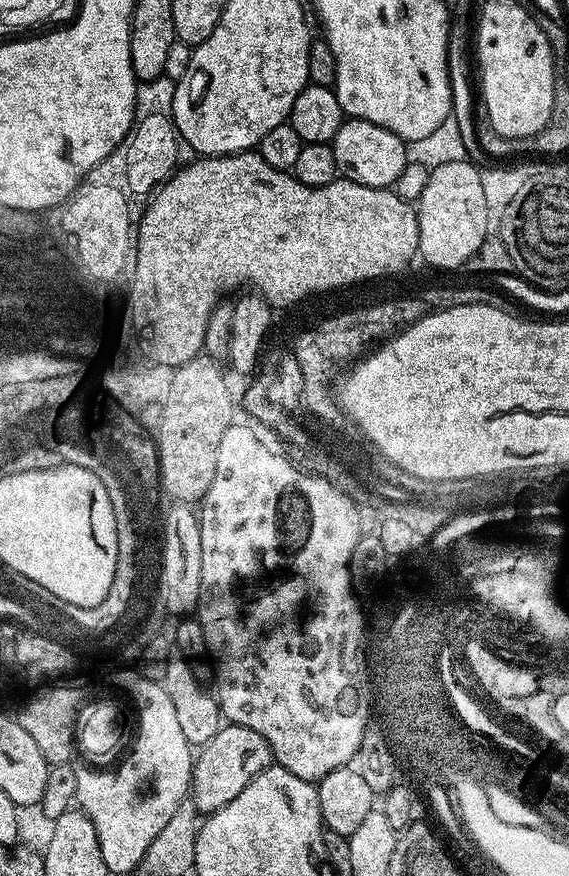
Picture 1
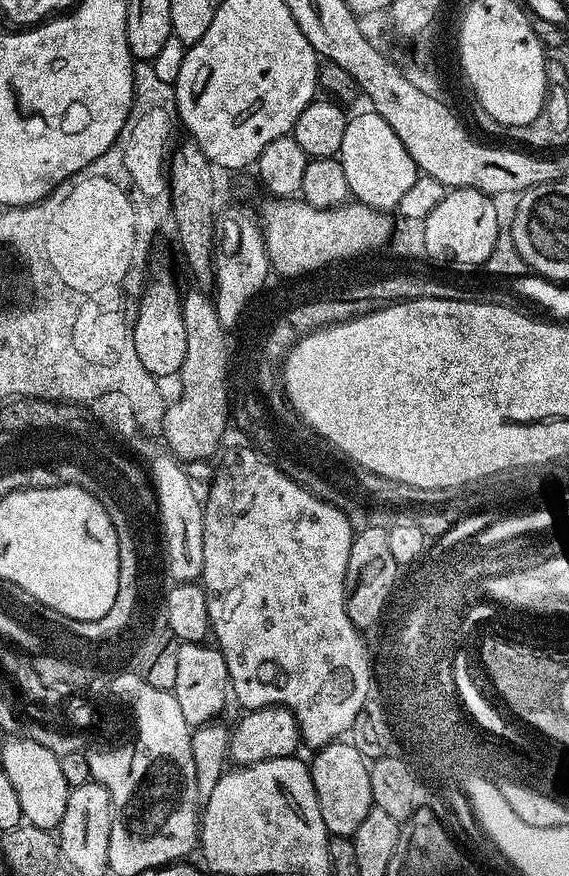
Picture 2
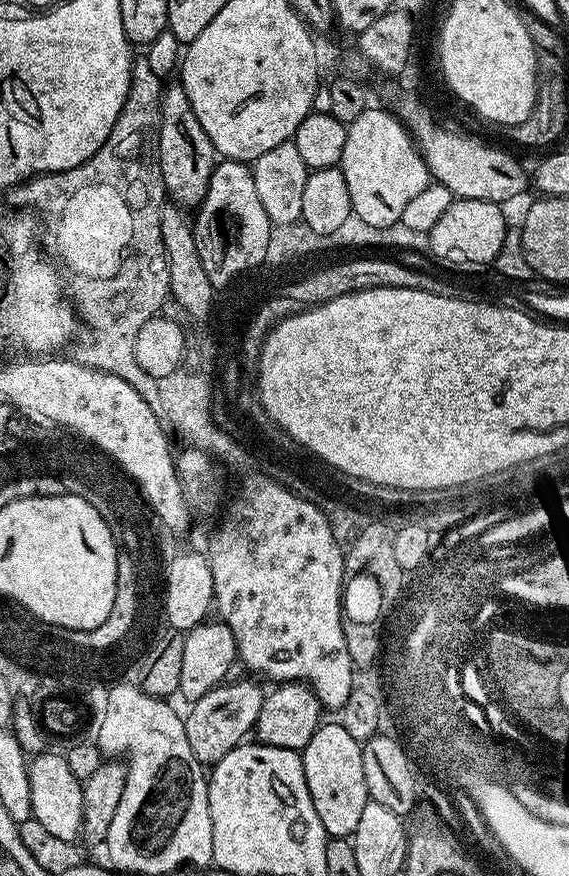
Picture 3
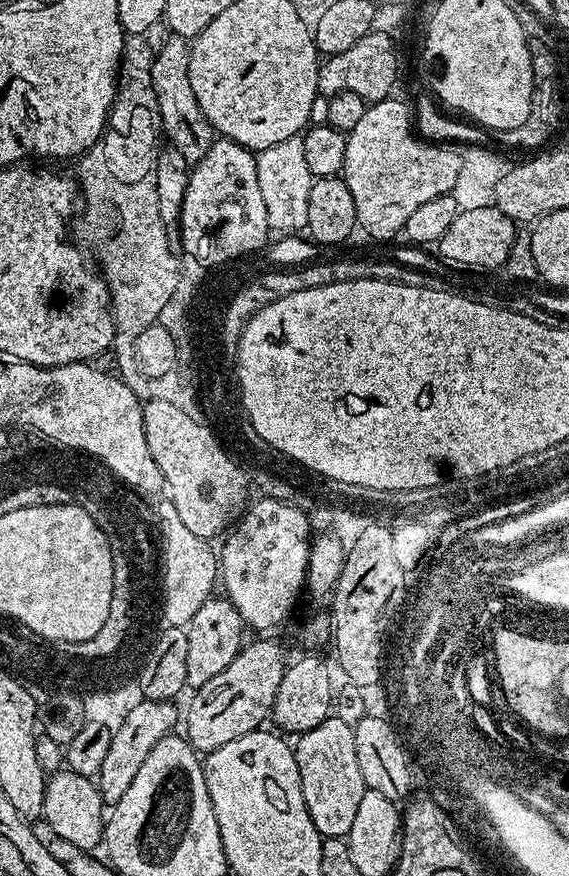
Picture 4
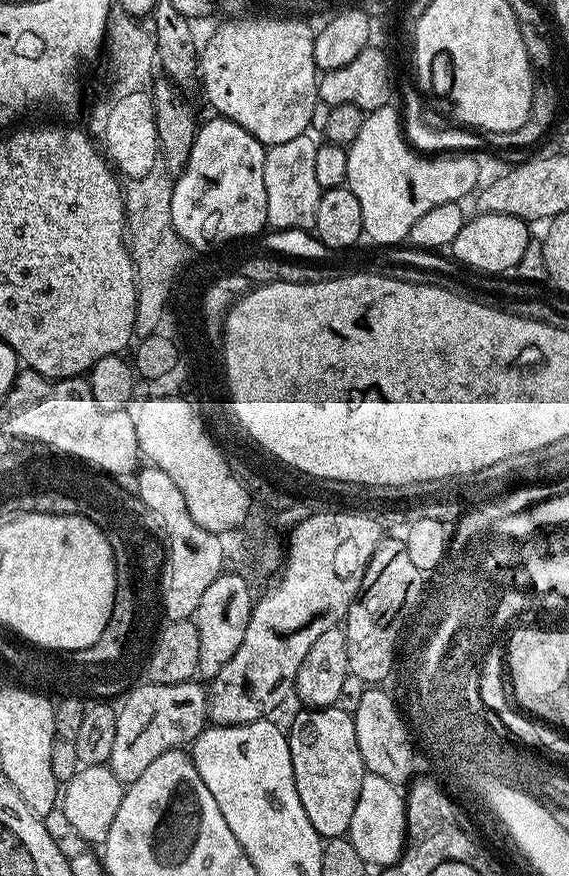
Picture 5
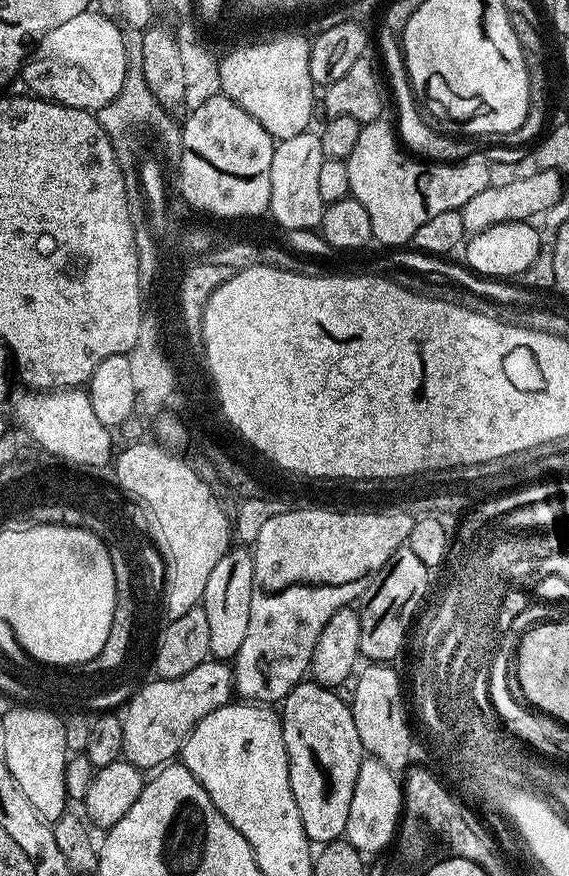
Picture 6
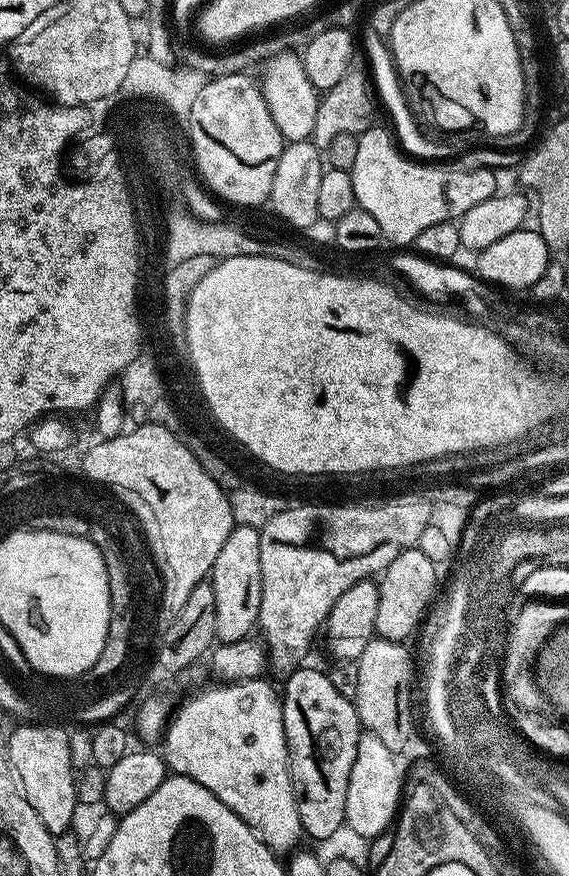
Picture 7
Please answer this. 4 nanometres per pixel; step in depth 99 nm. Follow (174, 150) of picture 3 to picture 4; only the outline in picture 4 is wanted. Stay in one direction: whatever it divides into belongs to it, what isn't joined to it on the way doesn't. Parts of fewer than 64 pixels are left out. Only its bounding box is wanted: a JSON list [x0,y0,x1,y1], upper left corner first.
[153,35,214,166]

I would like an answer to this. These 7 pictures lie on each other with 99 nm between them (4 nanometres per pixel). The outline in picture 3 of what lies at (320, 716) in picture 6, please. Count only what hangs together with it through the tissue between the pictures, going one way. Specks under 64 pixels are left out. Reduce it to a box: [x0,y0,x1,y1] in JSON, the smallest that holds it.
[302,722,370,838]

